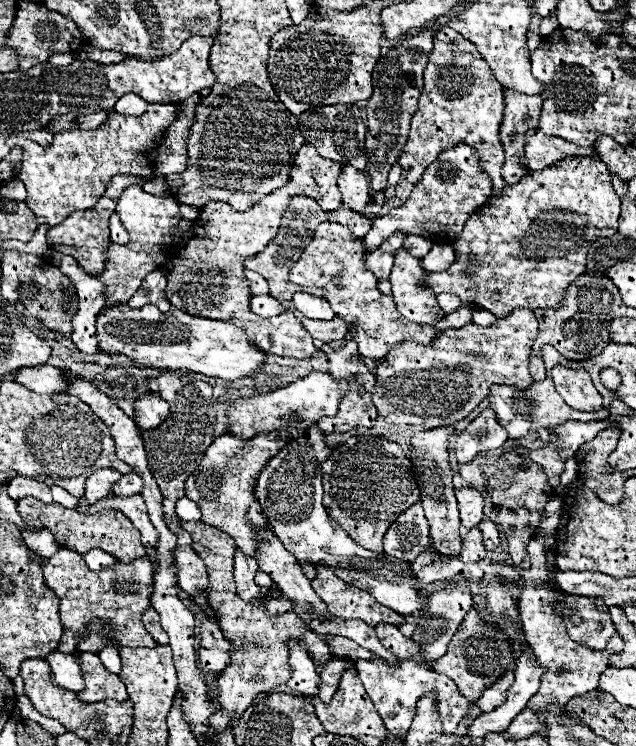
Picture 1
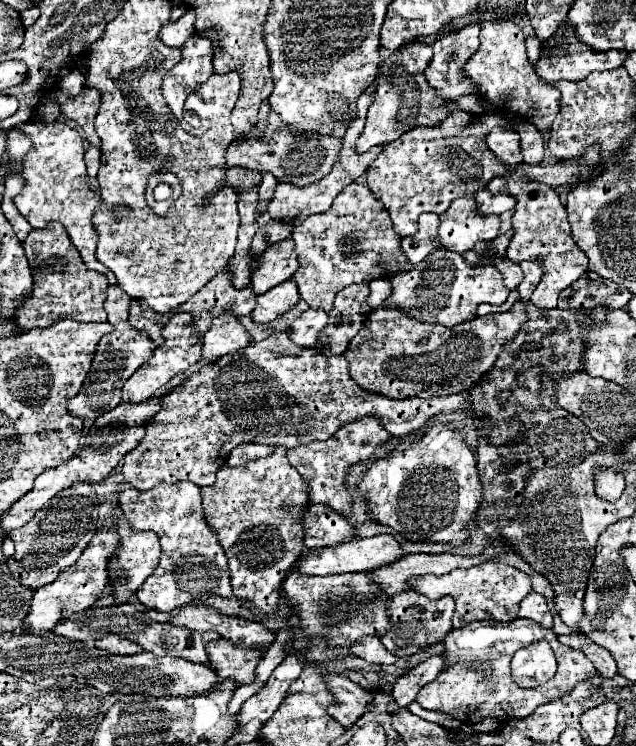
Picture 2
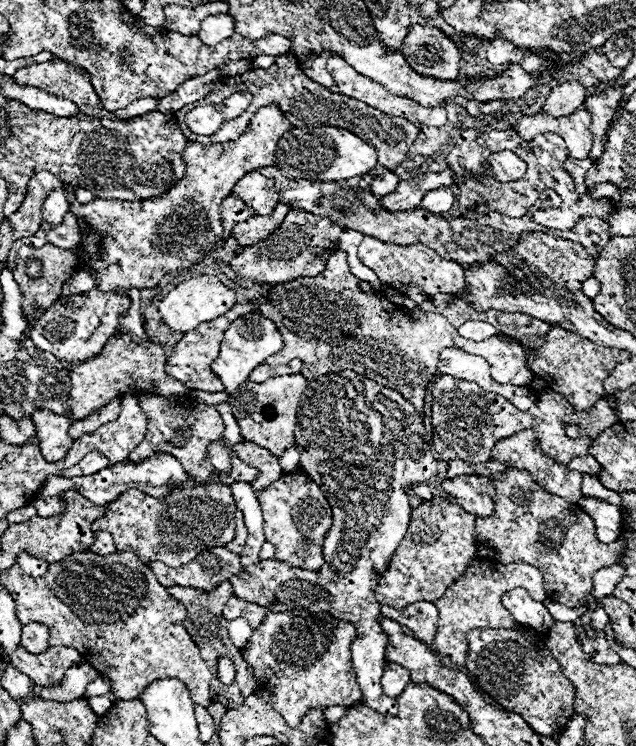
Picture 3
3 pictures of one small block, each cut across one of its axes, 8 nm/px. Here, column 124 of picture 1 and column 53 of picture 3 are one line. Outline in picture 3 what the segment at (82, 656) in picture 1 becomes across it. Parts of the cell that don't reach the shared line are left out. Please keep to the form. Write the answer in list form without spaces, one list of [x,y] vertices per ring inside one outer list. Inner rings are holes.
[[[82,664],[82,666],[74,666],[66,672],[62,686],[50,686],[50,688],[42,688],[36,686],[36,694],[40,698],[46,700],[56,700],[56,702],[72,702],[84,696],[84,690],[90,682],[94,682],[98,678],[98,672],[90,666],[90,664]]]

